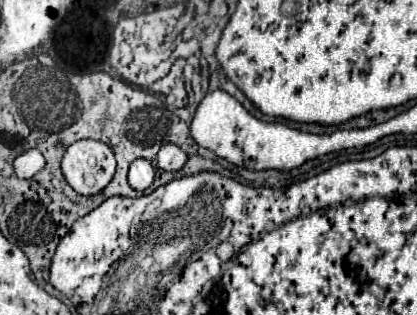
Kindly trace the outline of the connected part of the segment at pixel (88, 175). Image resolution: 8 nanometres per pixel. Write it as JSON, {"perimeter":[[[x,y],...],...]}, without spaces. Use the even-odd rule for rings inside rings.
{"perimeter":[[[80,139],[66,149],[62,173],[78,195],[98,195],[116,173],[114,151],[102,141]]]}

